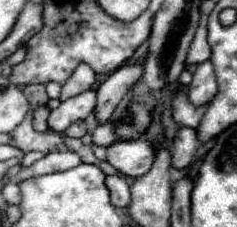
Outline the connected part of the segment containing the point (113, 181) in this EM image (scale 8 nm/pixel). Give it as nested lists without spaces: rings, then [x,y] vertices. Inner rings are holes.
[[[106,175],[106,187],[110,191],[110,201],[114,207],[126,207],[130,203],[130,187],[118,175]]]

